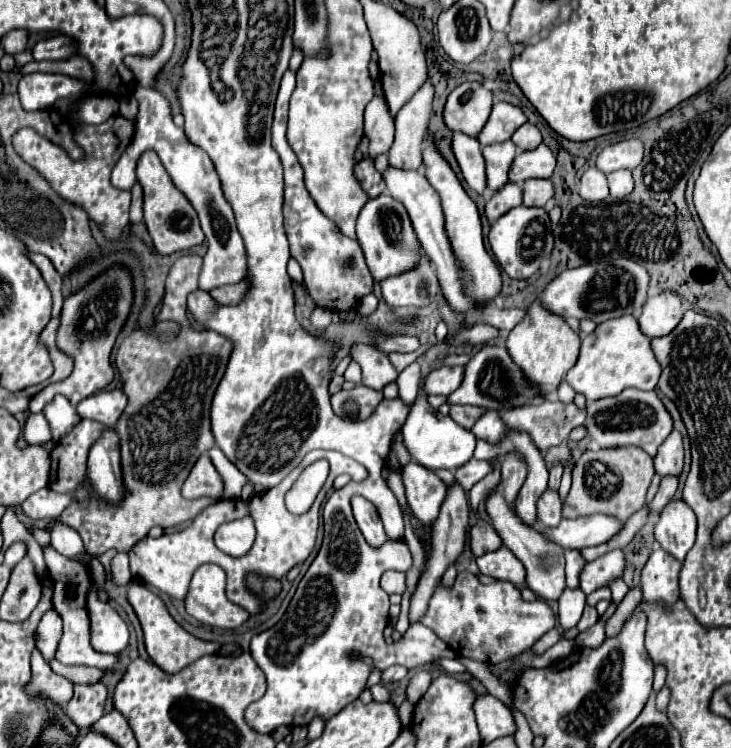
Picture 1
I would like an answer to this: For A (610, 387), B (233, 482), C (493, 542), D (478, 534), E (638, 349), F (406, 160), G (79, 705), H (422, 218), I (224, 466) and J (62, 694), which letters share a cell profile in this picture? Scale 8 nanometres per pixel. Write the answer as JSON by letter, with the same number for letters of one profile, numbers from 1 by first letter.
{"A":1,"B":2,"C":3,"D":3,"E":1,"F":4,"G":5,"H":6,"I":2,"J":7}

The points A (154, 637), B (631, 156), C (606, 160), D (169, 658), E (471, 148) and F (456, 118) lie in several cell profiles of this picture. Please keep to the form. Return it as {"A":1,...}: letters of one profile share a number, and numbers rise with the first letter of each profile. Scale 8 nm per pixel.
{"A":1,"B":2,"C":2,"D":1,"E":3,"F":4}

